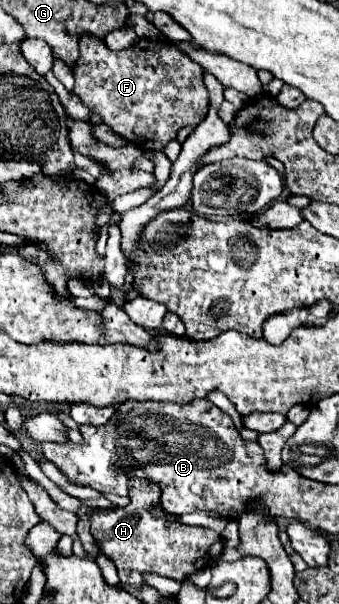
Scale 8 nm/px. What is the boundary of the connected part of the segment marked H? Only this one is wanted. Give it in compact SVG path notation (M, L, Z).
M130 481L130 505L126 507L110 507L110 509L96 509L90 517L90 533L94 541L98 543L100 551L116 565L120 581L140 587L140 575L144 571L154 571L162 577L170 577L176 581L182 581L190 577L192 573L210 567L214 557L220 557L224 543L218 533L212 533L202 527L190 526L180 523L178 515L164 513L160 517L152 515L152 509L160 505L160 487L152 485L150 481Z

